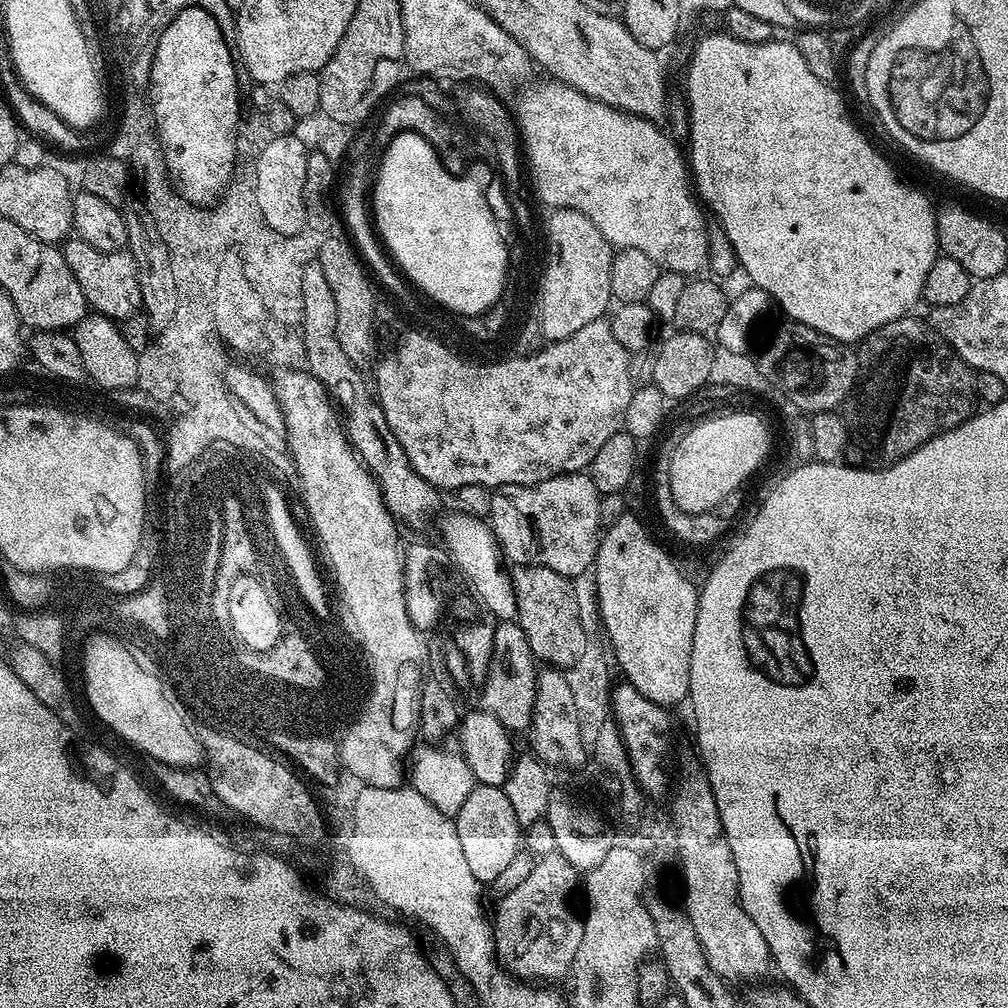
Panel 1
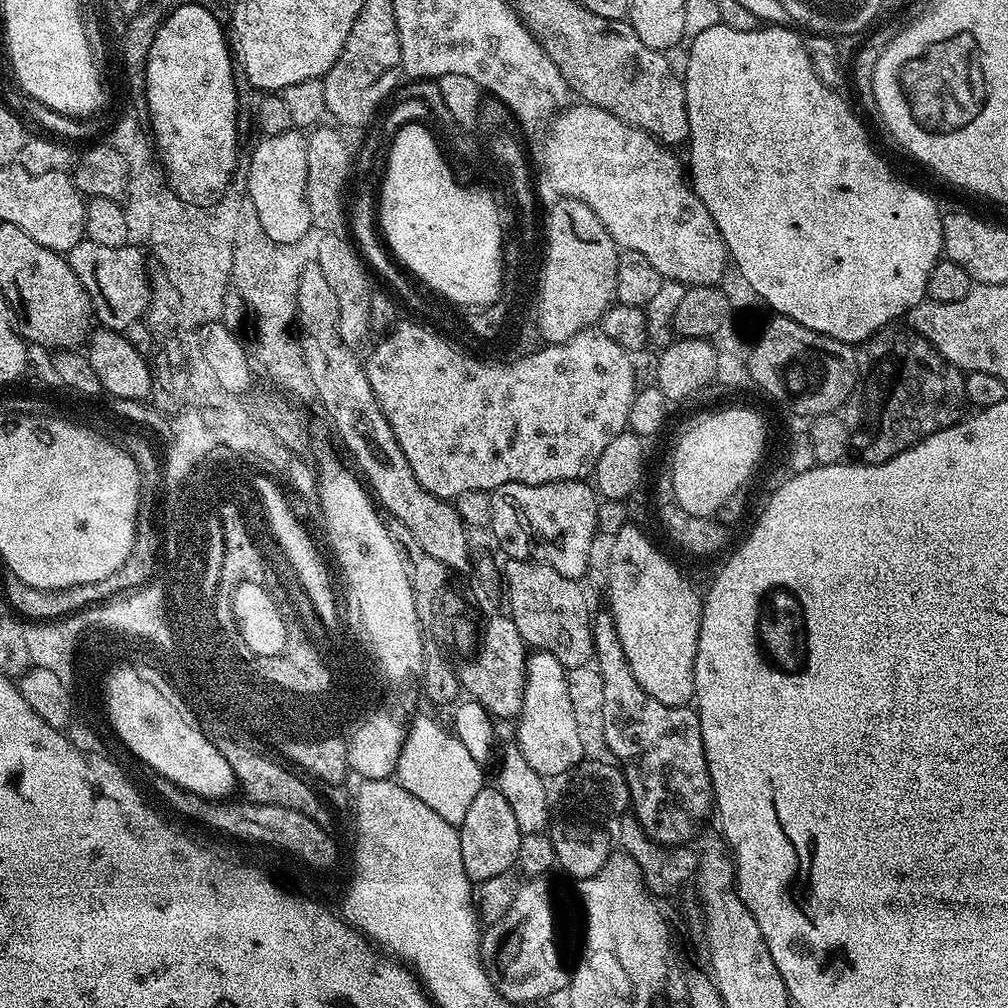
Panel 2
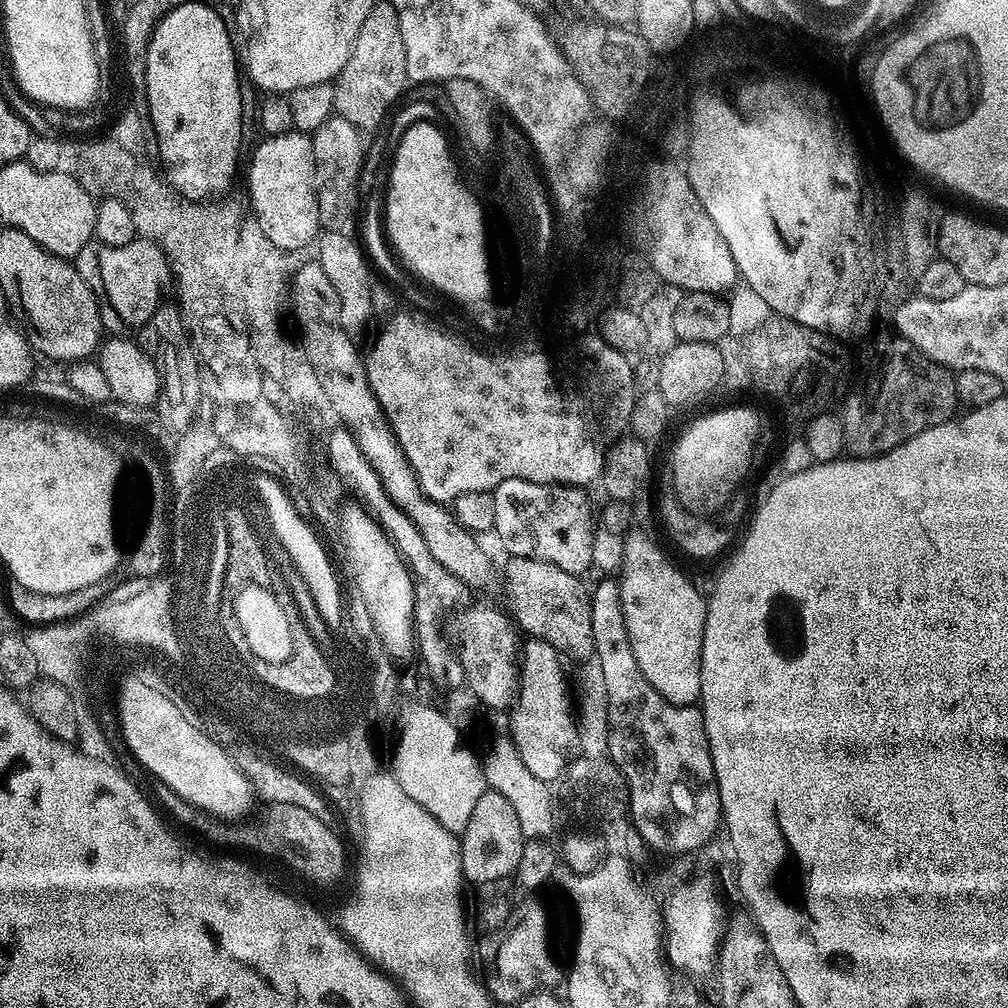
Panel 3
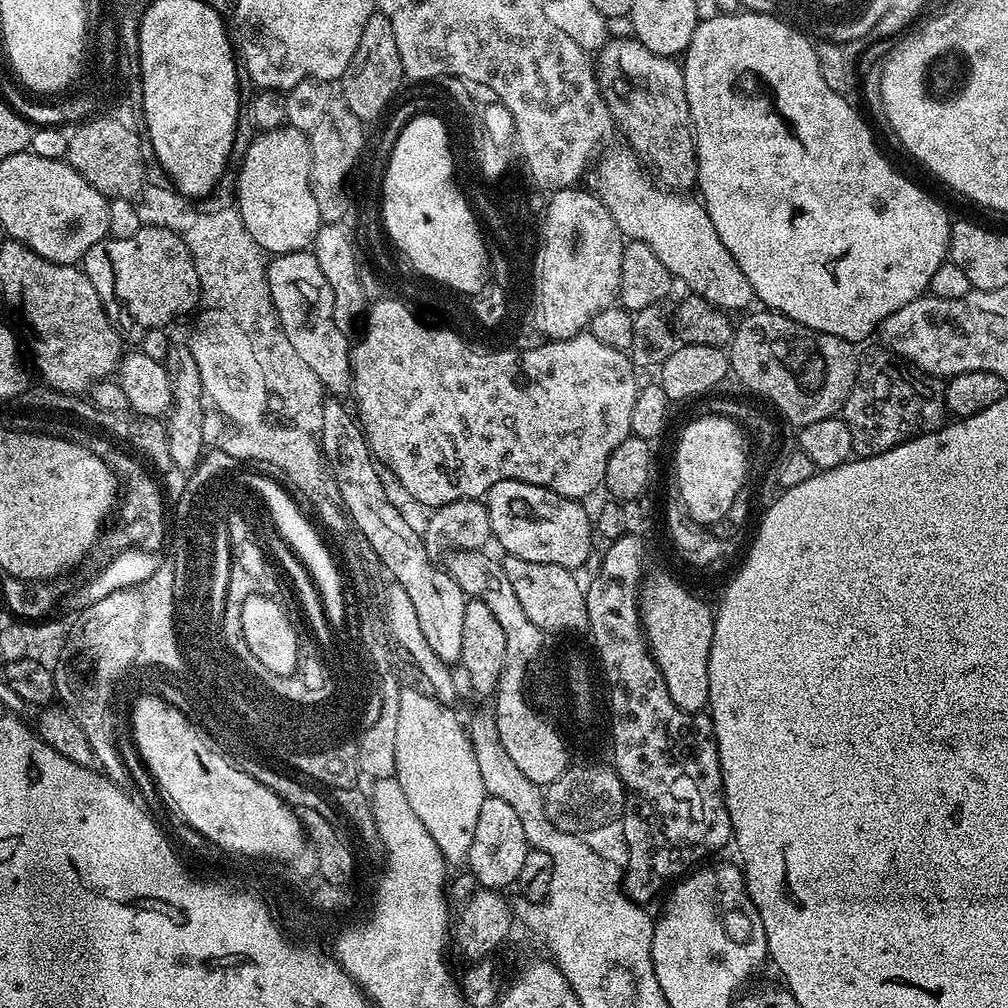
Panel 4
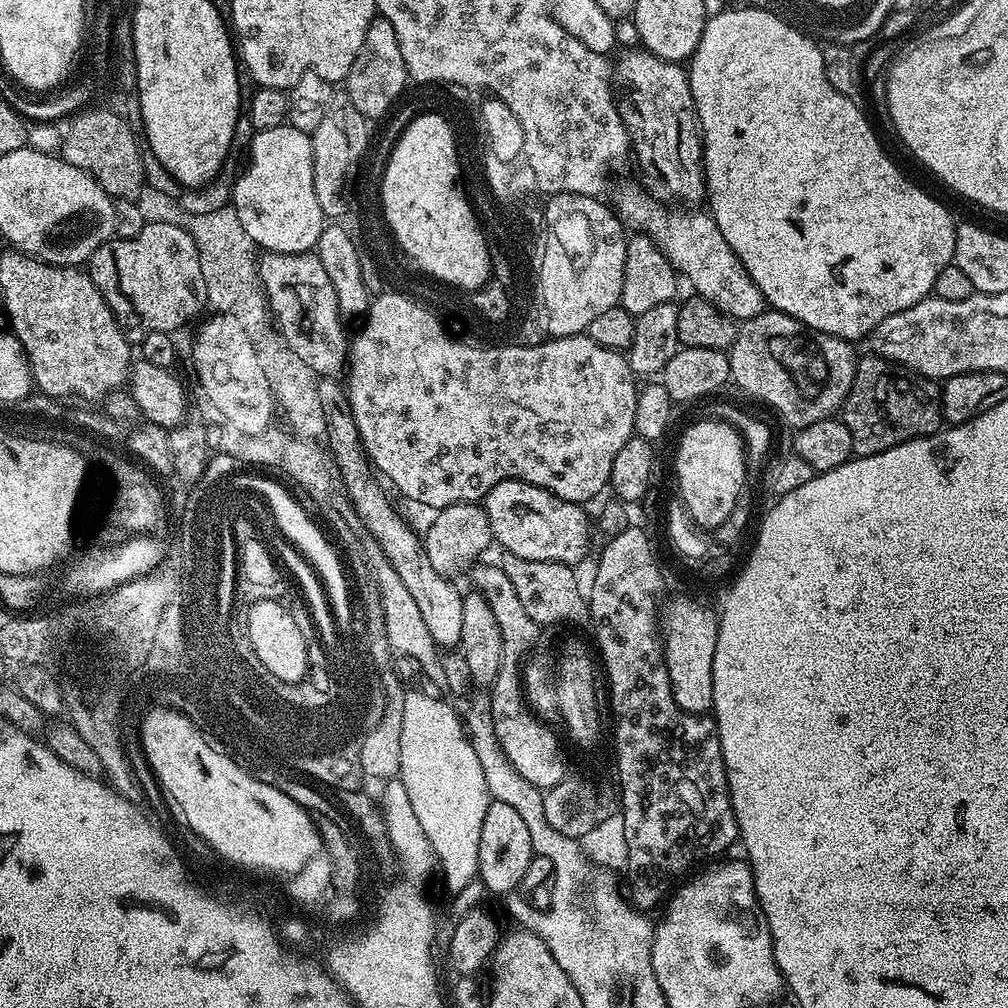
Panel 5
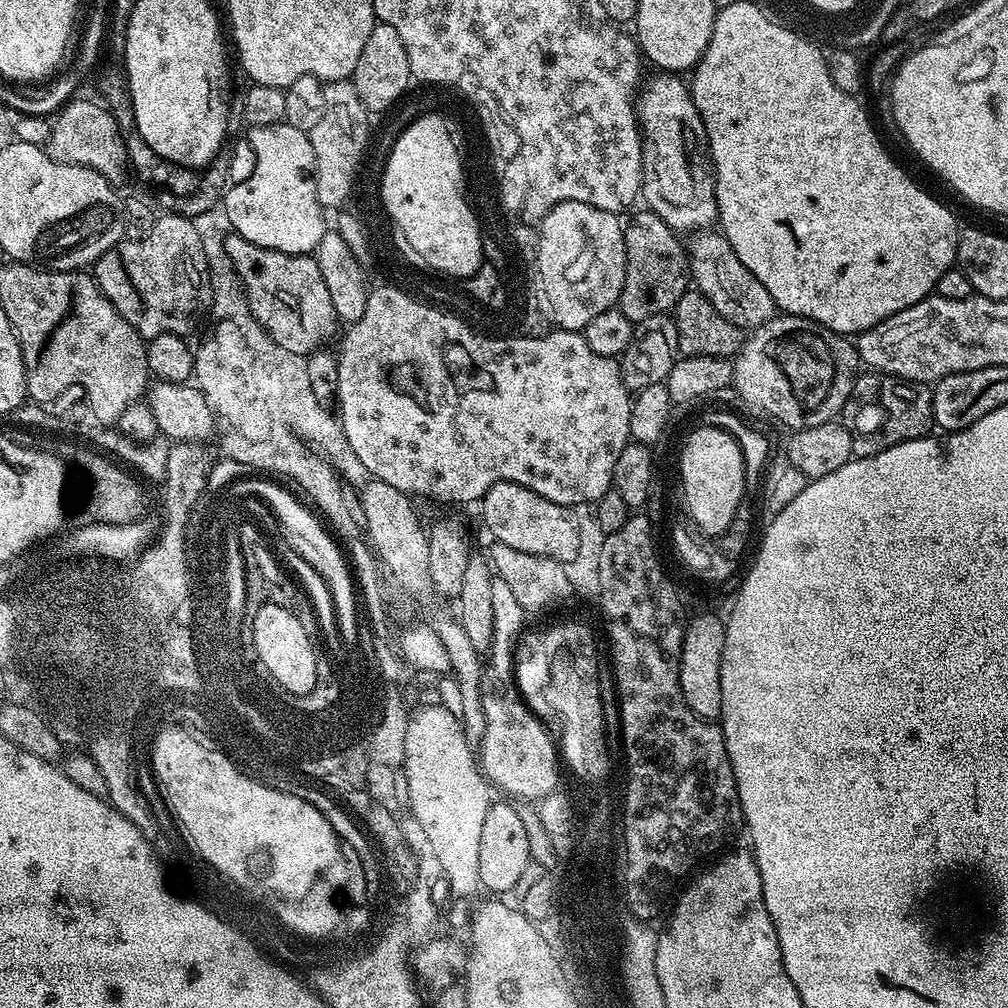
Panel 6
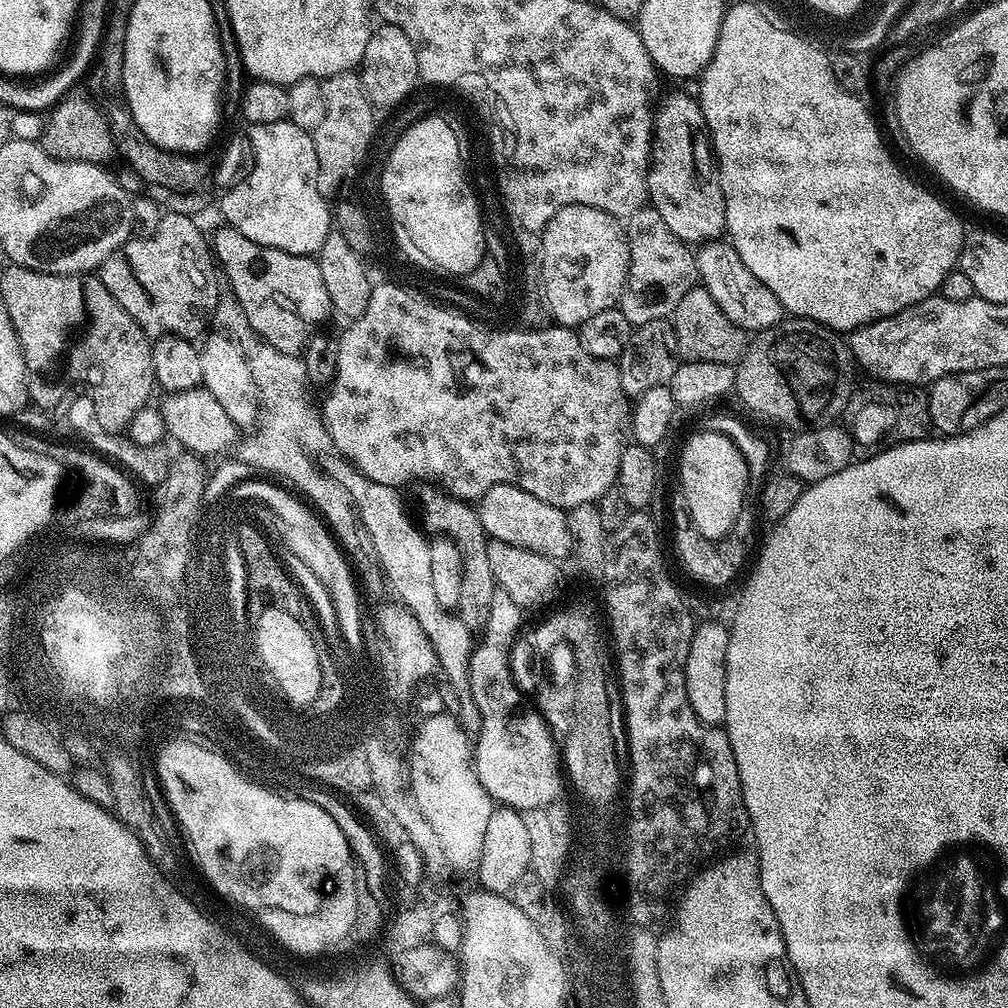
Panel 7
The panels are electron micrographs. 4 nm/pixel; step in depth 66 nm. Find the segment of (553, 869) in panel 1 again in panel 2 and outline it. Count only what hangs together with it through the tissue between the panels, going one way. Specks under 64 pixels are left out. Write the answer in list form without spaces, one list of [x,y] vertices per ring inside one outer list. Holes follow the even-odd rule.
[[[532,878],[521,883],[505,916],[489,923],[482,932],[480,954],[488,977],[498,994],[514,1006],[544,1000],[555,992],[563,993],[568,986],[562,948],[556,945],[556,912],[552,909],[548,882],[544,878]]]

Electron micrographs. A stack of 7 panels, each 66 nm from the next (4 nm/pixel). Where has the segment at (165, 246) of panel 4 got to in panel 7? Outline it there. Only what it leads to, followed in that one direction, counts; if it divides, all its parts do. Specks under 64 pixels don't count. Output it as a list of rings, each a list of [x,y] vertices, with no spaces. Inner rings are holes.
[[[164,212],[158,234],[141,240],[129,238],[100,265],[98,275],[106,290],[114,294],[118,306],[122,306],[150,338],[203,337],[204,327],[211,322],[220,304],[222,280],[214,263],[214,253],[205,233],[195,226],[191,216]]]

